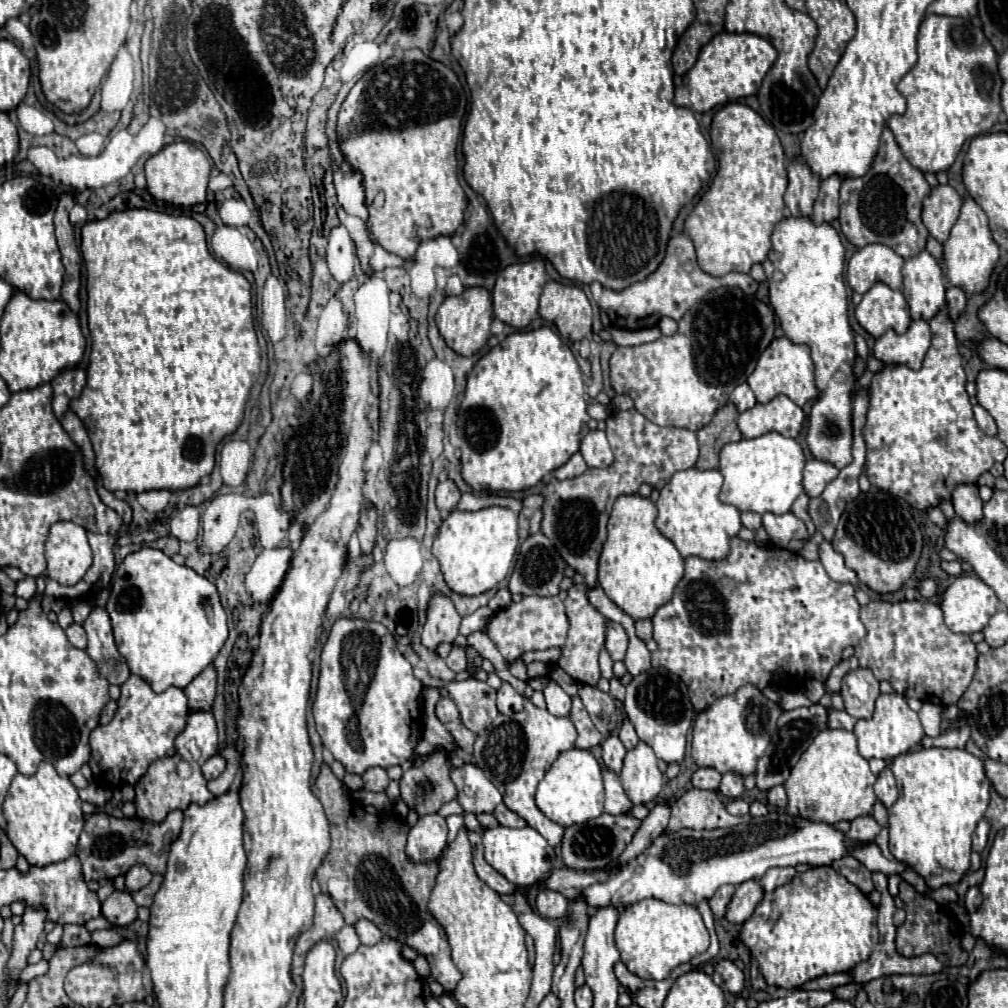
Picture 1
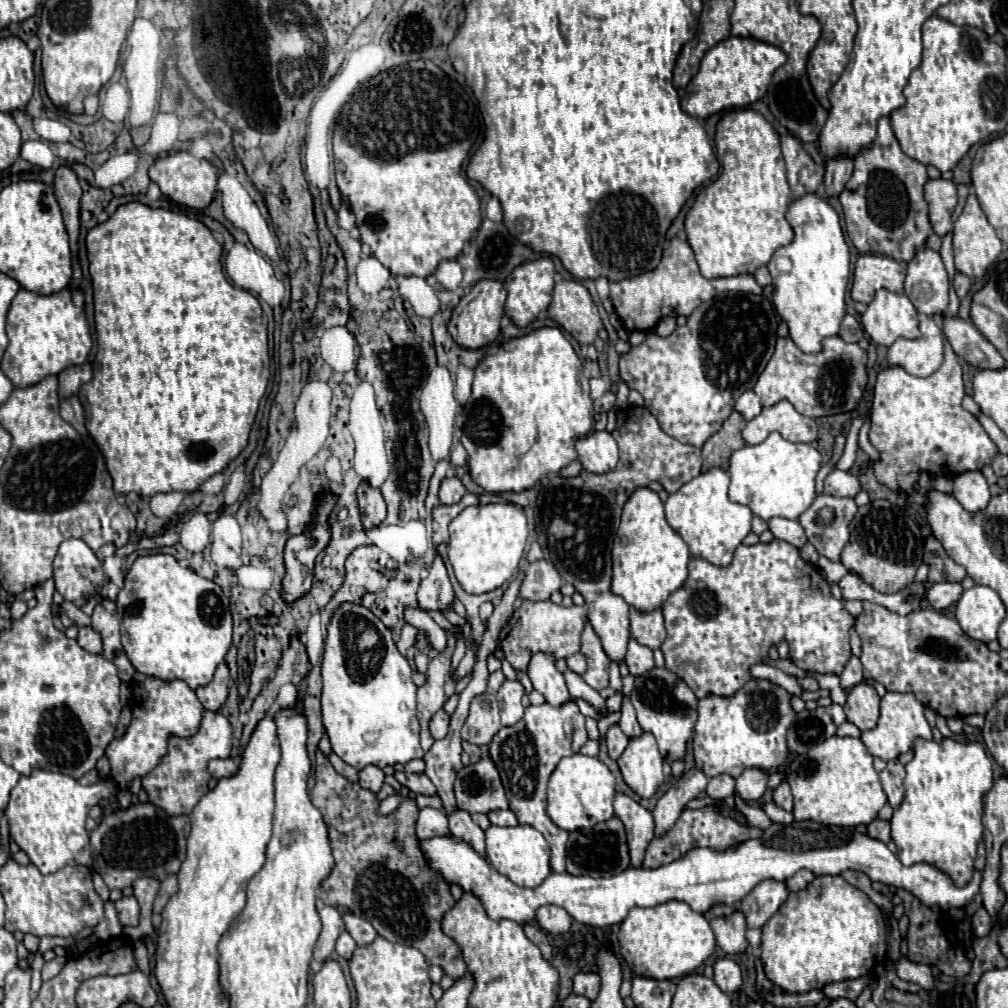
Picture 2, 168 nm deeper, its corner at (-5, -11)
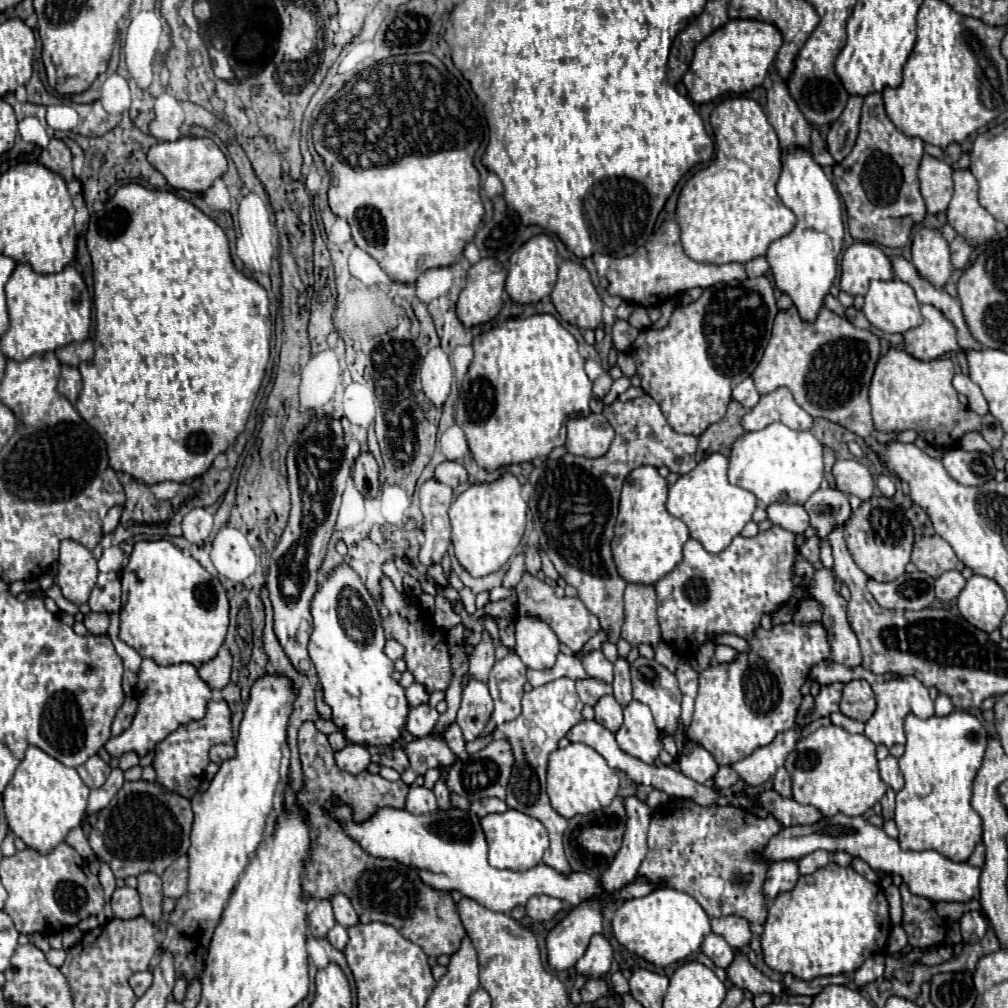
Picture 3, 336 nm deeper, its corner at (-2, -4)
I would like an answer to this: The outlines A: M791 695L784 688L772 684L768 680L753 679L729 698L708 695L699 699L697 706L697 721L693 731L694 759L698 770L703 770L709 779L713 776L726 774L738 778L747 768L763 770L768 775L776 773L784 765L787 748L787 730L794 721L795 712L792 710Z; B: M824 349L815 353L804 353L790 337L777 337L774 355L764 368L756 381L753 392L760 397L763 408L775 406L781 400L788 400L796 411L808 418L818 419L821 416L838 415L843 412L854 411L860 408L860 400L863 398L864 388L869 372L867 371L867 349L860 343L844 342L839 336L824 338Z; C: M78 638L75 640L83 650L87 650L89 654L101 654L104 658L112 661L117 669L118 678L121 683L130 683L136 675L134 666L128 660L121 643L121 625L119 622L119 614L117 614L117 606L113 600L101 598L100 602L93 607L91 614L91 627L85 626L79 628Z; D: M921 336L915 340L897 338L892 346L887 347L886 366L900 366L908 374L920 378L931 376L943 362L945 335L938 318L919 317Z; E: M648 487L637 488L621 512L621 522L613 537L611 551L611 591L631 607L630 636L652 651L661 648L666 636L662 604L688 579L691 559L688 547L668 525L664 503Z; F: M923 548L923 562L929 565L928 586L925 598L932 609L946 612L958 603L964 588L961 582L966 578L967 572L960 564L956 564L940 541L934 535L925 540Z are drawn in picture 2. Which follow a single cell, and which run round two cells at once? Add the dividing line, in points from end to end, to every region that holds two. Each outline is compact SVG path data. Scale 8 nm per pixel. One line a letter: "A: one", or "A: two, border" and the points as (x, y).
A: one
B: one
C: two, border (91, 626), (101, 640), (101, 653)
D: one
E: two, border (631, 608), (633, 607), (643, 612), (652, 611), (657, 608), (660, 609)
F: two, border (959, 583), (955, 581), (940, 581), (928, 584)

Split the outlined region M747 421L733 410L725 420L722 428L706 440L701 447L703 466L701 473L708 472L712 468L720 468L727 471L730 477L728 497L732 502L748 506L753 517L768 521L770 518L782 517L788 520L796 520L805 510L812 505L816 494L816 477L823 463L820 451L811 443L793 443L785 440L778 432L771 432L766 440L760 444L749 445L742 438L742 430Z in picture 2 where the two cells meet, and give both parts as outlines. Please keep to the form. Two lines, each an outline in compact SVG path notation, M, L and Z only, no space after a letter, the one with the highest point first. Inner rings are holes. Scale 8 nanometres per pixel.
M734 409L730 413L722 428L710 436L701 447L703 459L701 473L708 472L712 468L727 471L730 455L739 448L746 446L746 441L742 438L742 430L746 424L746 419L737 410Z
M771 432L760 444L739 448L730 455L728 497L748 506L753 517L768 521L782 517L796 520L812 505L816 494L816 477L823 463L820 451L811 443L793 443L778 432Z

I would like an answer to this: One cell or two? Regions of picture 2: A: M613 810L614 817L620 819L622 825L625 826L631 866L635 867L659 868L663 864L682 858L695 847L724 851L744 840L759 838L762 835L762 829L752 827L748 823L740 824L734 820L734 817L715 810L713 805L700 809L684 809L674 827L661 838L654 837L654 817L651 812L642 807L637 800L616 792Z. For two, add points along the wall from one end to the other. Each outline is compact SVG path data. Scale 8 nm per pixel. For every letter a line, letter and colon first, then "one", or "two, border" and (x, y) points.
A: two, border (654, 837), (644, 851), (641, 866)

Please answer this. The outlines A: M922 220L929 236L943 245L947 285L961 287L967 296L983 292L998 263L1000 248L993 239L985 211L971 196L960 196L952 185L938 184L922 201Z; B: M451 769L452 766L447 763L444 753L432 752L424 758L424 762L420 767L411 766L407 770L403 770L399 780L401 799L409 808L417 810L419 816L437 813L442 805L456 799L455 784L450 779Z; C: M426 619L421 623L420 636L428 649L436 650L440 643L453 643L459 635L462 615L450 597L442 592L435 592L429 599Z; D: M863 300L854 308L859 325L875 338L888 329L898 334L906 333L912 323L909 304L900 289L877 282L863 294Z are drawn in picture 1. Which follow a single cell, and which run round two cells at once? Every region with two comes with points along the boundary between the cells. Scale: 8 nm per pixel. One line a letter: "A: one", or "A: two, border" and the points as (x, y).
A: two, border (963, 197), (956, 221), (950, 227), (946, 239), (941, 243)
B: one
C: one
D: one

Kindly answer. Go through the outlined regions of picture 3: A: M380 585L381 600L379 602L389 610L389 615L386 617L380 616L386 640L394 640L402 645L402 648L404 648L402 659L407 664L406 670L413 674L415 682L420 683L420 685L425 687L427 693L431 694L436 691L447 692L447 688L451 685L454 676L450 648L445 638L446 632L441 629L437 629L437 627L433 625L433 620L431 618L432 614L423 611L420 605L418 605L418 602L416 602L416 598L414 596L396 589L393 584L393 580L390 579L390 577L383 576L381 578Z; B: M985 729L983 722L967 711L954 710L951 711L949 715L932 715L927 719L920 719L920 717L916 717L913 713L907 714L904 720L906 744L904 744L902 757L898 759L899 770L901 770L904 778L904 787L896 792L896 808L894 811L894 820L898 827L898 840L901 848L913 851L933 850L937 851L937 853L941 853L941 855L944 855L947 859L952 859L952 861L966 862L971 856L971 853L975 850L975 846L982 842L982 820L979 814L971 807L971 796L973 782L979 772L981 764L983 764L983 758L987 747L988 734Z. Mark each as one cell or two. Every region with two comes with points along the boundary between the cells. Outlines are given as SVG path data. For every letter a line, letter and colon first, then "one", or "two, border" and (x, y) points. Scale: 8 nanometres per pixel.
A: one
B: one

